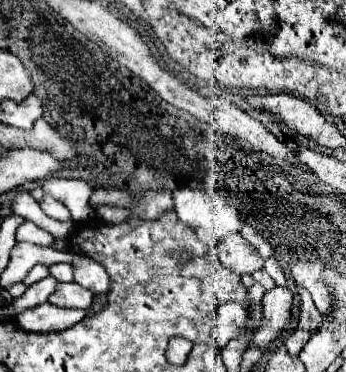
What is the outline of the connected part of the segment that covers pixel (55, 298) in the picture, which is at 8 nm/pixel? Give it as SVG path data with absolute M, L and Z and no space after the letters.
M59 283L57 289L49 295L49 303L55 307L87 309L93 303L93 293L77 283Z

